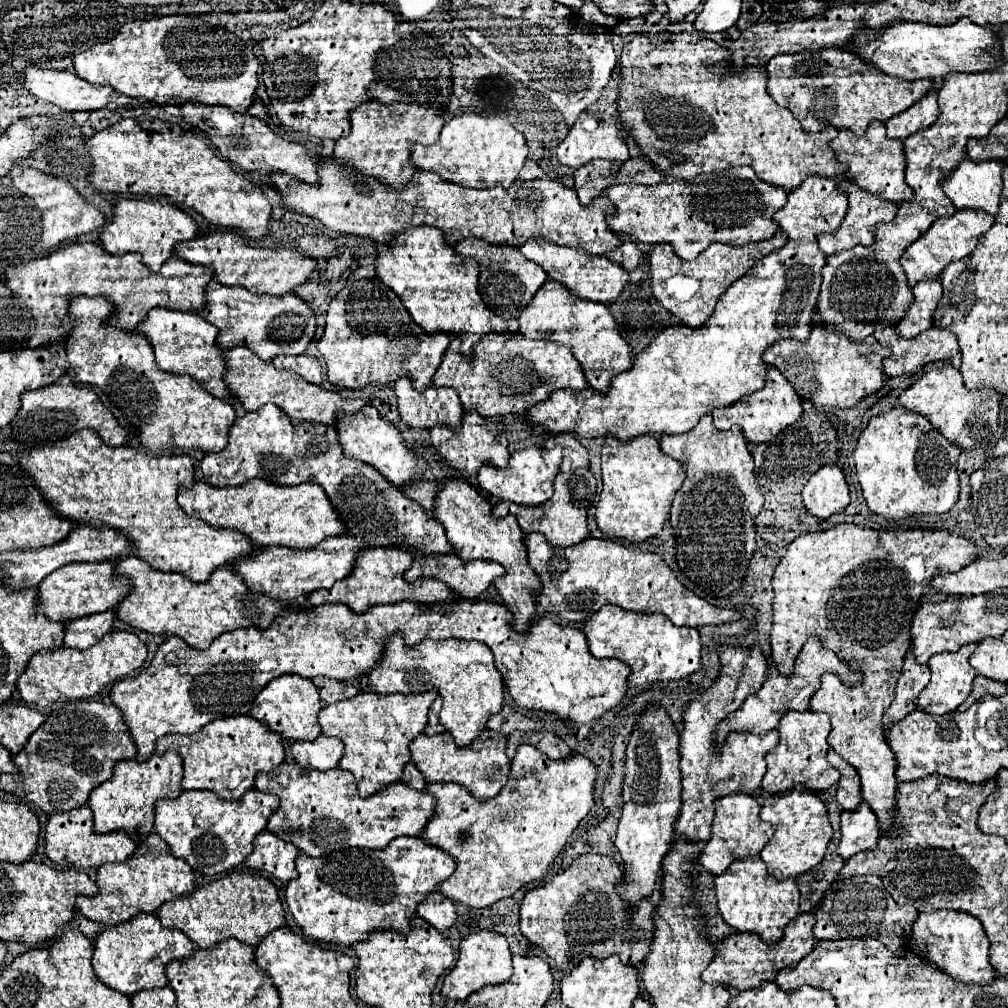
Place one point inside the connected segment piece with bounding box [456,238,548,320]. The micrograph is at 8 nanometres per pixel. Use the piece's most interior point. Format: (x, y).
(508, 281)

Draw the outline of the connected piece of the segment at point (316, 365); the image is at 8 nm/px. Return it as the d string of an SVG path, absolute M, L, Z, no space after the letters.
M302 354L302 356L278 356L272 360L272 364L276 368L286 368L286 370L300 374L310 384L322 384L320 362L312 356L306 356L306 354Z

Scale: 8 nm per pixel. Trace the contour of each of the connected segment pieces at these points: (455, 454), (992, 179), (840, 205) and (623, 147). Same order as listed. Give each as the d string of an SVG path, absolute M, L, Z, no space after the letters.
M466 410L462 416L462 426L458 430L450 430L448 426L432 426L430 428L430 438L432 444L438 448L438 452L446 458L446 462L464 472L464 474L476 474L478 468L482 464L490 464L490 466L508 466L508 440L506 440L506 426L502 422L492 422L482 418L480 414L474 414L472 410Z
M964 158L944 176L942 190L958 210L978 208L996 214L1002 192L1002 162L970 162L970 158Z
M810 176L806 178L796 190L788 194L788 202L782 210L774 214L774 220L780 224L782 232L788 236L800 236L802 240L816 238L822 232L834 232L848 208L846 192L838 190L838 184L834 178L826 176Z
M582 112L576 120L576 124L570 128L568 136L560 142L558 150L556 150L556 156L560 160L560 164L568 166L568 168L580 168L584 166L586 162L590 160L596 160L596 158L602 158L602 160L616 160L616 162L626 162L630 158L630 152L628 152L628 144L620 138L620 132L618 132L618 126L616 126L616 120L610 112Z

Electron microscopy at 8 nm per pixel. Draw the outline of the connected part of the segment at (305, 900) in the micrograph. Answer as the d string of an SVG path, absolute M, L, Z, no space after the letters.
M418 836L394 838L382 850L350 848L350 850L332 852L320 858L300 854L296 858L298 878L288 882L286 886L286 904L296 924L304 930L308 938L314 938L320 942L334 942L340 946L352 946L354 942L366 940L374 930L392 930L398 934L406 934L410 930L410 920L414 916L416 906L430 892L434 892L440 882L450 878L454 868L456 868L454 858L450 858L440 848L426 844Z

